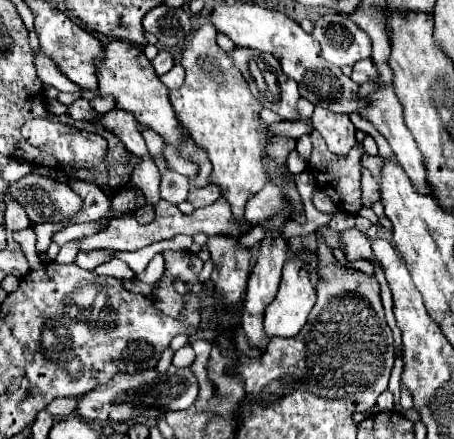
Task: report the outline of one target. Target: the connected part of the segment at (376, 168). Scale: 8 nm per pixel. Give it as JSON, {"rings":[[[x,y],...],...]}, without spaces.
{"rings":[[[364,153],[364,157],[362,157],[362,165],[372,173],[372,177],[378,177],[378,173],[380,173],[380,163],[382,163],[380,157],[370,157],[368,153]]]}

